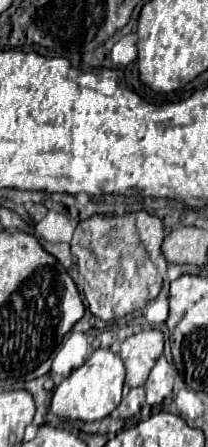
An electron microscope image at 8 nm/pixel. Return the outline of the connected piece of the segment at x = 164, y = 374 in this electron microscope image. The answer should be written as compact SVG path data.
M159 357L155 367L149 373L147 383L145 383L147 405L161 405L167 397L171 397L177 375L174 365L168 362L165 357Z

